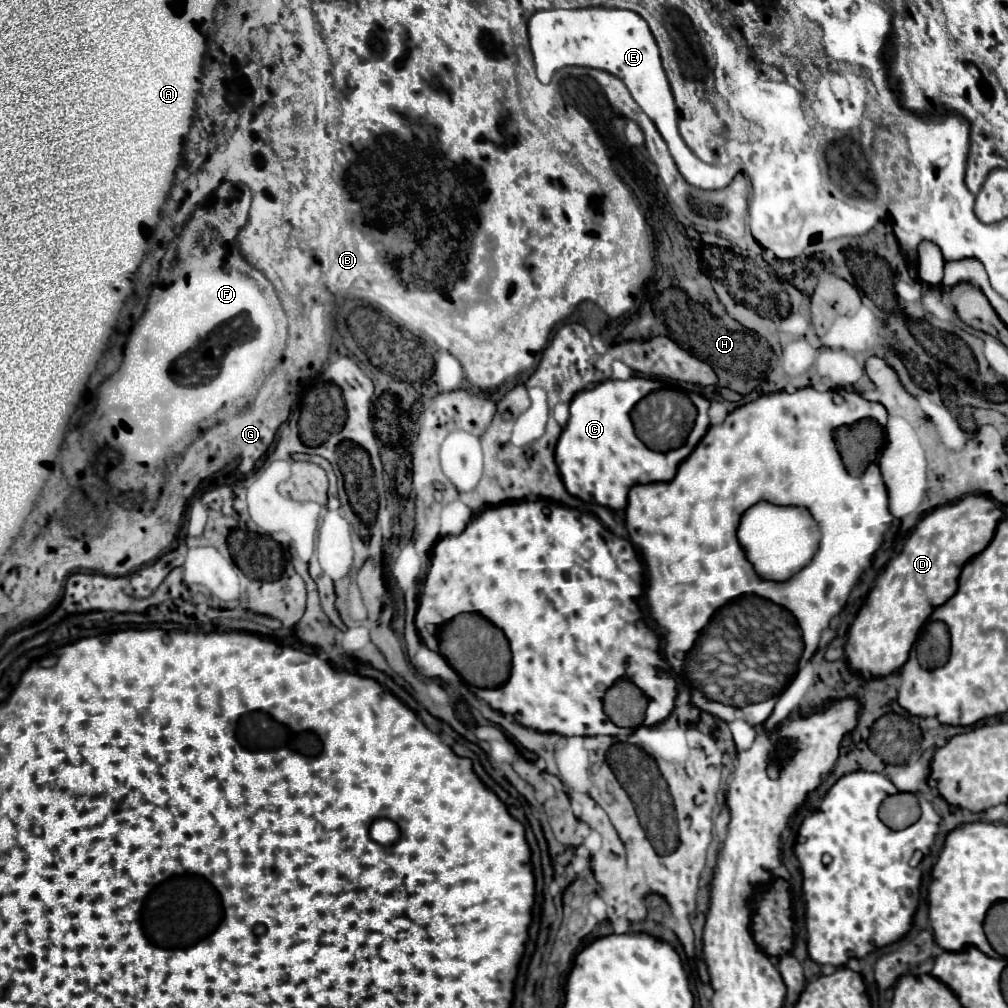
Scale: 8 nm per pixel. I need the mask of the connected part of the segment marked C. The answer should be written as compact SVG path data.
M633 376L629 380L607 380L607 382L601 382L601 384L595 384L591 388L585 388L581 390L569 404L569 422L567 426L563 428L561 432L561 438L557 442L557 448L555 448L555 460L557 460L557 466L559 466L559 472L561 472L561 480L567 488L569 494L581 498L583 502L595 502L595 504L601 504L605 508L611 508L611 510L623 510L627 506L627 492L631 486L635 484L649 484L649 482L669 482L673 480L673 476L677 474L677 468L679 464L693 452L693 448L697 446L697 442L705 436L707 428L710 426L709 414L707 410L710 407L710 401L707 398L703 398L702 395L692 392L692 402L697 408L697 418L695 420L693 430L691 434L687 436L687 442L685 446L677 448L677 450L671 450L667 454L663 452L653 452L649 450L633 432L633 424L631 424L631 418L629 418L629 412L631 408L643 398L647 396L649 392L653 390L659 390L663 384L659 380L653 380L653 378L643 378L643 376Z

